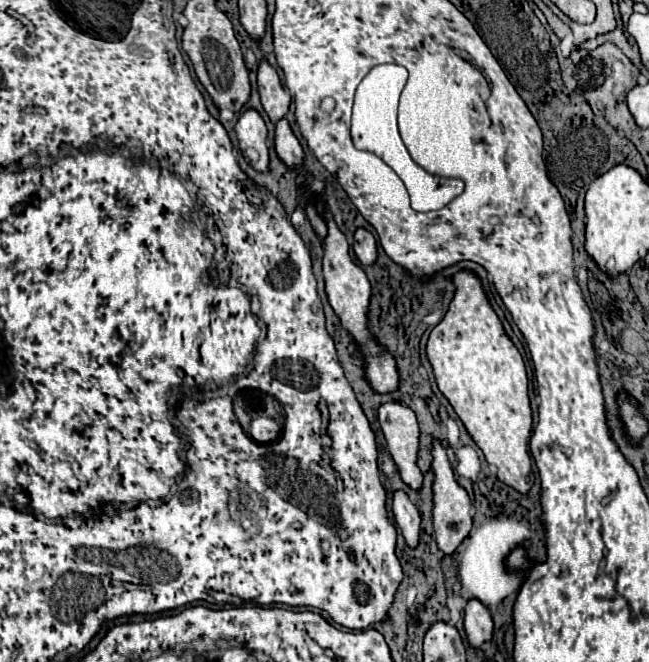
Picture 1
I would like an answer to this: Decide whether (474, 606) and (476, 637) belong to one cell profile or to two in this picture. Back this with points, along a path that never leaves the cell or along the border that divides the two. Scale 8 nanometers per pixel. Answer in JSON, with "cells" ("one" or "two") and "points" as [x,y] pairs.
{"cells":"one","points":[[474,627]]}

